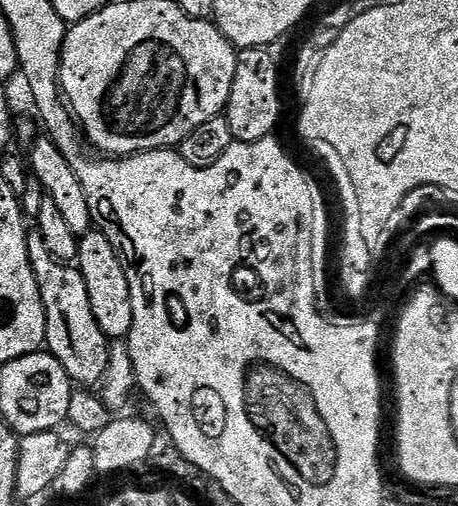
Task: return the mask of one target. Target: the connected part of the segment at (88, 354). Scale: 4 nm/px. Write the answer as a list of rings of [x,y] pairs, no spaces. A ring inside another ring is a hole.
[[[38,232],[28,233],[27,247],[29,264],[33,268],[33,276],[37,280],[45,308],[46,349],[59,361],[61,368],[65,368],[76,387],[98,387],[103,381],[109,340],[101,332],[97,316],[93,316],[93,308],[89,304],[89,288],[85,288],[83,273],[74,265],[57,260],[53,252],[45,248],[45,240],[41,240]]]

